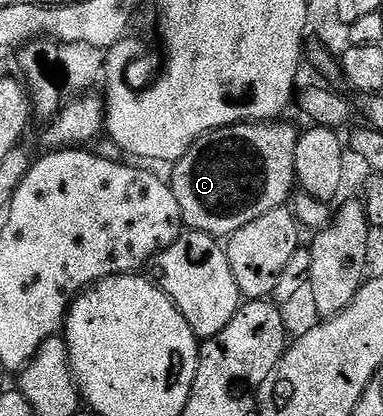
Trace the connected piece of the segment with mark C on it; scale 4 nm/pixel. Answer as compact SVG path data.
M244 123L214 129L199 137L183 158L174 162L169 176L183 224L196 233L226 239L245 223L261 219L265 211L282 209L296 188L295 152L300 130L283 123Z

